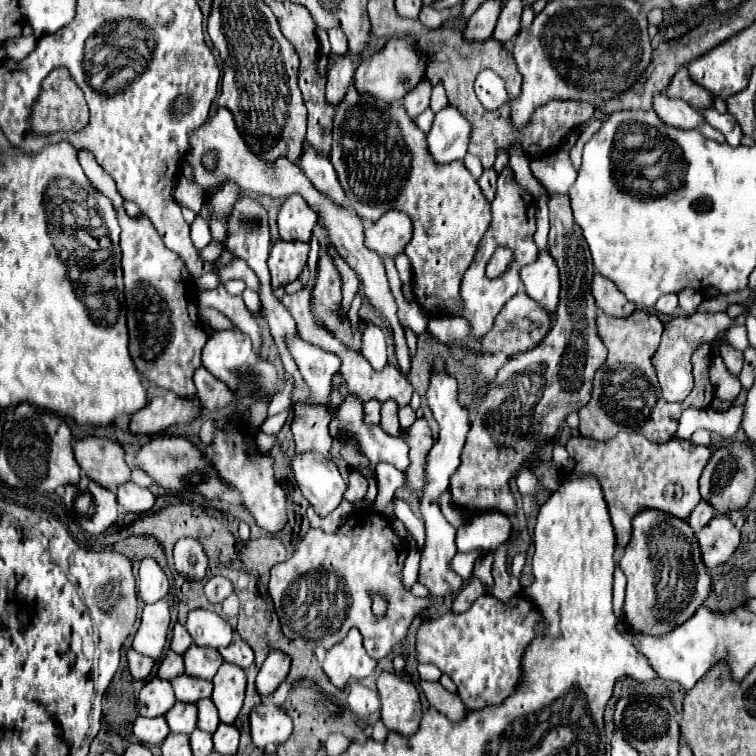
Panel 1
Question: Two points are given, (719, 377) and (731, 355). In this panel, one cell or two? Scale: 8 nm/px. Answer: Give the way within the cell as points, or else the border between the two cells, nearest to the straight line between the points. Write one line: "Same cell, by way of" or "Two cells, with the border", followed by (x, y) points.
Two cells, with the border (717, 353), (720, 357), (721, 363), (729, 370), (729, 373), (731, 373), (731, 375), (733, 375), (733, 377), (736, 378)

